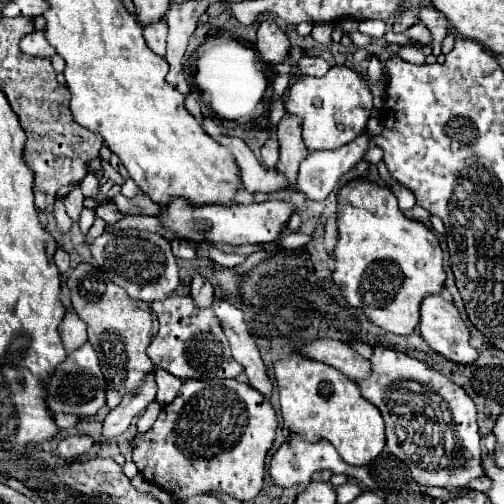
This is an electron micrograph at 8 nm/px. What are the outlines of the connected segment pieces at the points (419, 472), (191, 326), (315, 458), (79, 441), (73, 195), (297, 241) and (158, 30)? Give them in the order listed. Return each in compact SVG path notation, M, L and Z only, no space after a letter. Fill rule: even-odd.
M380 340L372 344L370 364L372 364L370 376L358 382L360 394L380 410L386 422L386 446L390 454L394 454L410 468L414 482L420 488L428 488L428 486L458 488L458 486L466 486L474 478L480 478L484 474L480 466L482 446L480 446L480 434L476 424L476 406L470 400L470 396L460 386L456 386L450 378L424 366L416 358L410 358L398 350L388 348Z
M168 296L152 304L152 312L160 320L160 332L148 346L154 366L168 370L180 380L190 378L236 378L242 366L232 358L228 340L212 308L196 308L190 296Z
M288 440L278 448L278 452L270 460L270 476L282 488L290 488L290 486L298 486L298 484L306 486L306 484L310 484L310 476L324 468L332 470L334 474L346 474L350 478L356 478L356 480L364 482L364 486L370 490L378 490L378 484L372 480L368 468L356 468L356 466L348 466L346 462L342 462L342 458L336 454L334 446L328 440L320 440L314 444L304 442L304 440Z
M68 436L58 444L58 456L64 460L74 460L76 456L86 454L94 446L90 436Z
M78 188L72 190L72 192L64 198L66 212L68 212L68 216L70 216L74 222L78 222L78 218L80 218L80 212L82 212L82 200L84 200L84 196L82 196L82 192L80 192Z
M290 232L290 234L286 234L286 236L282 238L282 246L284 246L284 248L300 248L300 246L308 244L310 240L312 240L312 236L308 236L308 234Z
M164 20L144 26L144 38L146 38L150 50L160 56L166 56L166 34L168 34L168 26Z

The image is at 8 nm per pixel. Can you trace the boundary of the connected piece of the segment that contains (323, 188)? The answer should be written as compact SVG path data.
M360 134L354 142L338 150L310 152L308 158L300 162L298 180L294 184L296 192L302 192L310 200L326 200L326 196L336 188L340 178L362 160L368 150L370 136Z

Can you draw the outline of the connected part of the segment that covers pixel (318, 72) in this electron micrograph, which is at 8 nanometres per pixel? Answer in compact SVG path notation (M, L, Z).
M300 48L290 50L290 58L286 64L288 66L296 64L302 70L302 74L306 76L324 76L330 70L330 62L326 62L324 58L308 58L302 54Z

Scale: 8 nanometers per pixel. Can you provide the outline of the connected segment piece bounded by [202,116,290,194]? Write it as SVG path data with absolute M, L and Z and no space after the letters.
M204 116L202 118L202 128L206 130L206 134L210 134L218 144L226 146L240 170L242 170L242 184L244 188L250 192L250 194L256 194L256 192L266 192L266 194L274 194L274 192L280 192L284 188L290 188L290 182L284 174L280 174L278 170L268 170L264 168L256 156L252 154L252 150L246 146L244 140L240 138L228 138L220 132L220 128L216 126L216 122L212 122L212 118Z

